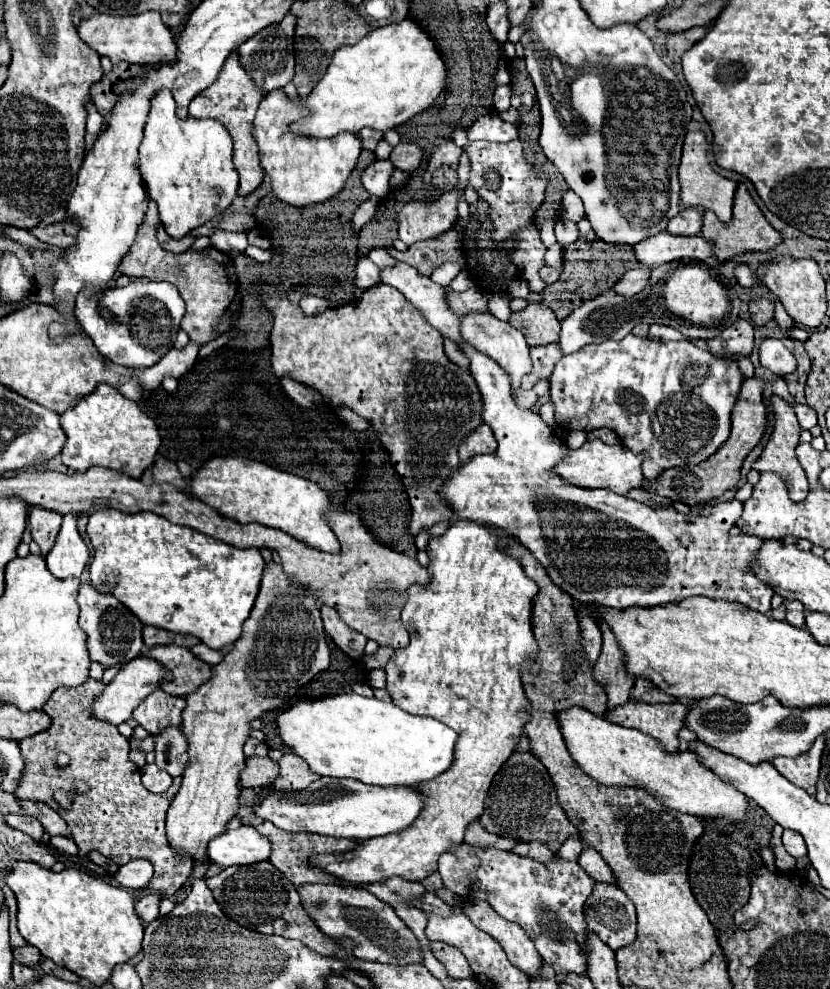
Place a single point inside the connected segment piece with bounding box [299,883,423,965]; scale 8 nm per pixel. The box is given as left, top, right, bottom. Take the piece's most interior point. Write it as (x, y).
(377, 934)

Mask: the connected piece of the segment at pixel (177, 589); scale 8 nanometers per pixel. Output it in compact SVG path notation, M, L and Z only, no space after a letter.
M111 507L91 513L87 535L93 545L93 561L89 567L91 585L99 593L111 593L117 597L143 625L195 635L211 649L221 649L239 639L241 625L249 617L265 569L259 549L231 547L229 543L207 537L195 529L173 525L165 517L149 511L131 515Z

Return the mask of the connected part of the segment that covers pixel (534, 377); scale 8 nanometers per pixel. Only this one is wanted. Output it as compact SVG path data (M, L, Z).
M557 343L551 345L543 345L543 347L531 347L531 359L533 359L533 369L529 373L529 377L525 377L525 381L521 381L523 389L531 389L537 381L541 379L549 379L553 373L555 363L561 359L561 351Z

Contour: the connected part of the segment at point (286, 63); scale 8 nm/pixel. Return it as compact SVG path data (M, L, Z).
M287 13L281 23L269 25L267 29L259 31L251 39L247 39L239 49L239 61L241 67L249 73L249 77L255 81L263 93L269 93L273 89L285 87L293 79L293 69L295 69L295 59L293 59L293 31L295 31L295 17Z

